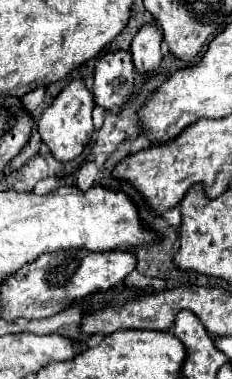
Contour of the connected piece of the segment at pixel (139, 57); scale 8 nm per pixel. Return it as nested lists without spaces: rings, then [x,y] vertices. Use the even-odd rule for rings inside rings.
[[[145,25],[131,41],[131,57],[133,65],[139,73],[147,75],[159,69],[163,61],[161,53],[161,33],[155,25]]]

